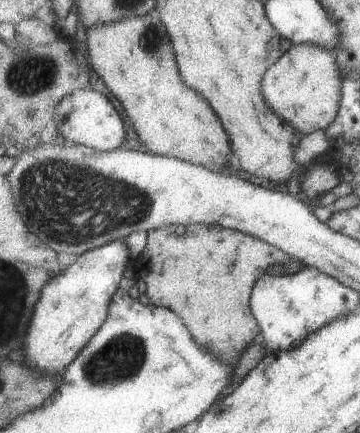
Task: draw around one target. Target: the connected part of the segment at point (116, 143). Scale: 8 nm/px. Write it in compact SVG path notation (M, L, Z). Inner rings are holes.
M90 88L75 90L75 92L61 98L55 110L57 130L61 131L68 145L85 145L93 150L110 151L127 144L127 124L123 122L117 108L111 100L97 90Z

